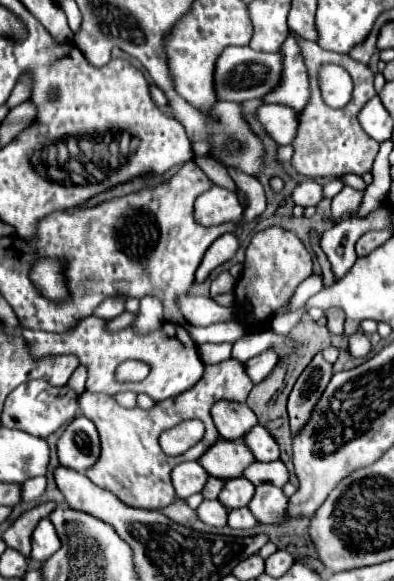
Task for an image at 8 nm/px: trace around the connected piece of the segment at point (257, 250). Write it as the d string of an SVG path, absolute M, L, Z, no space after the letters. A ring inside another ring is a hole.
M268 227L264 231L254 233L246 249L244 271L234 287L236 295L234 309L238 311L236 317L248 325L258 321L266 323L278 307L286 305L292 291L310 275L312 275L312 255L308 255L304 243L292 231L280 227Z

